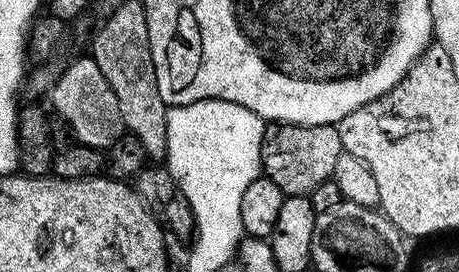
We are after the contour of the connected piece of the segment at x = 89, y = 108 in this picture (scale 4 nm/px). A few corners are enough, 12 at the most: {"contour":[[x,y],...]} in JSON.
{"contour":[[90,55],[52,84],[80,145],[106,151],[124,132],[113,87]]}

